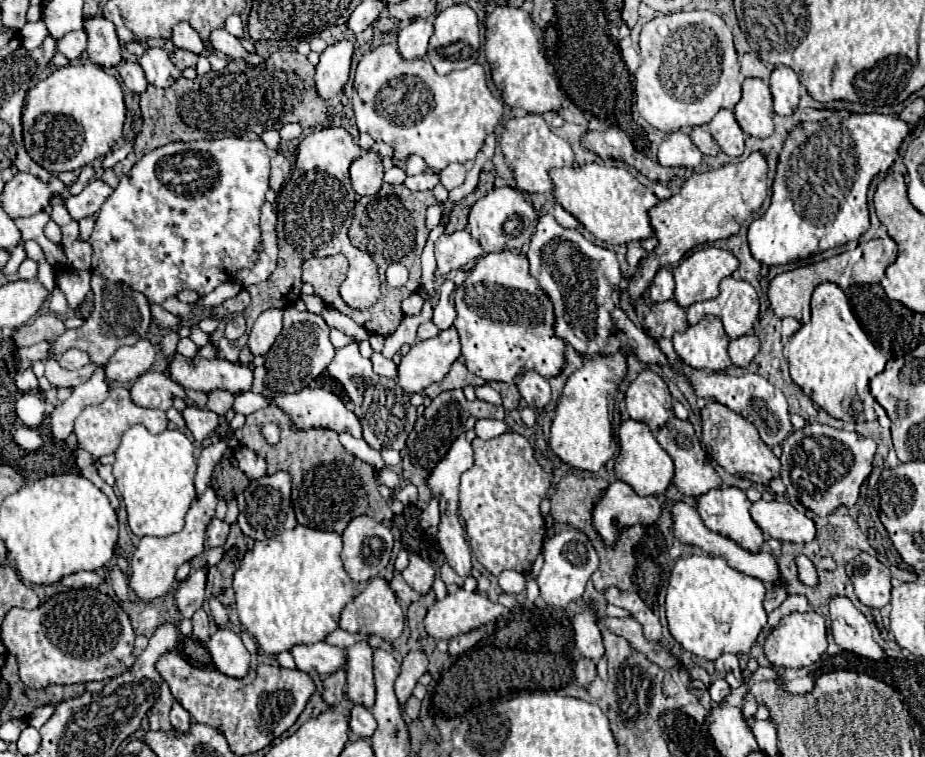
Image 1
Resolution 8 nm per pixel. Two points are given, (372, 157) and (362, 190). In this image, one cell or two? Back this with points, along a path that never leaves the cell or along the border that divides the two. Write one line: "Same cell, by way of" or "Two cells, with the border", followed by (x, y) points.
Same cell, by way of (364, 173)

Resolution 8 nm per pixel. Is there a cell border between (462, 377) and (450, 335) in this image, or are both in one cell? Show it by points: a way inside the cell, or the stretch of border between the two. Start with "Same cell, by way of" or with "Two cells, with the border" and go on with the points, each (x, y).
Two cells, with the border (423, 394), (423, 390), (427, 386), (443, 380), (453, 362), (462, 357)

